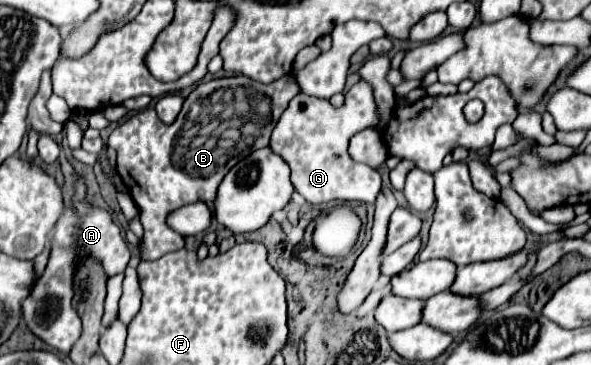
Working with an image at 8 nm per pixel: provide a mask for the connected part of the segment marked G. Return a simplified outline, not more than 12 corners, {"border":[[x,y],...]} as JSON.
{"border":[[358,81],[340,109],[300,93],[270,149],[306,201],[374,203],[379,172],[348,155],[378,125]]}

